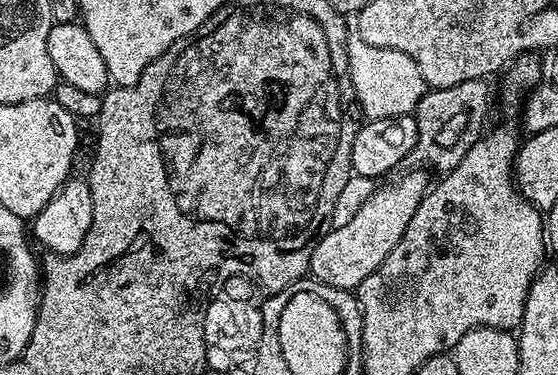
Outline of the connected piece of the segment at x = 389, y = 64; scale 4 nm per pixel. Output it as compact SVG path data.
M355 32L348 36L348 71L360 104L360 113L368 120L412 114L426 92L422 72L418 72L418 64L406 56L406 52L398 52L394 48L374 48L374 44L366 44L366 40Z

